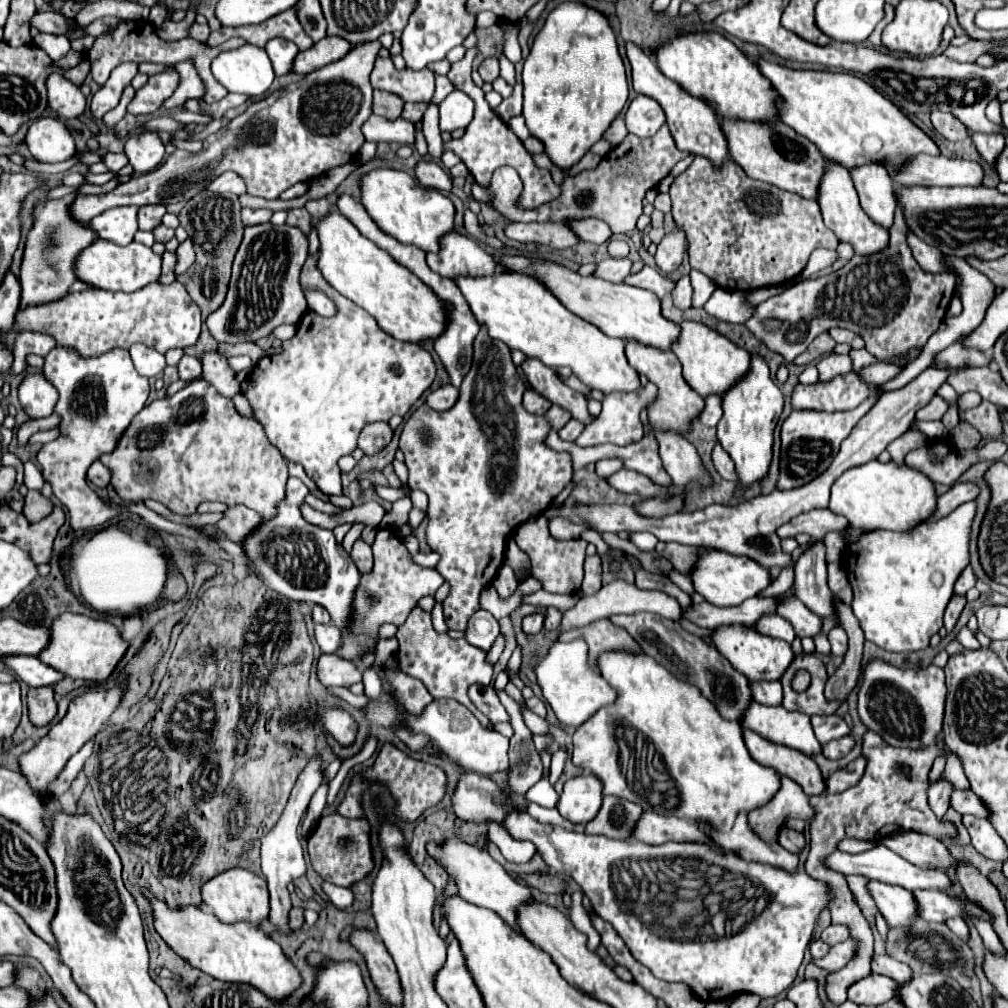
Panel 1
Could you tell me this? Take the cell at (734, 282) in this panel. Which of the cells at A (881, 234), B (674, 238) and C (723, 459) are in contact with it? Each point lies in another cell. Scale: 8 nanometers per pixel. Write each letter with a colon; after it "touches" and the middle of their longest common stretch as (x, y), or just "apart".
A: touches (825, 224)
B: touches (685, 235)
C: apart

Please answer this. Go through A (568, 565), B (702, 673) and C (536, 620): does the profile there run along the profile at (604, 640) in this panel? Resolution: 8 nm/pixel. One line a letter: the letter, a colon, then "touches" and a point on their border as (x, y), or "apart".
A: apart
B: touches (628, 633)
C: apart

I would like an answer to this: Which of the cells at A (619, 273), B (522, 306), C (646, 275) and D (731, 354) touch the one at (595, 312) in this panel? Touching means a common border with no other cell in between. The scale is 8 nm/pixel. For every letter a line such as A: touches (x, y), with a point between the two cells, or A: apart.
A: touches (607, 280)
B: touches (566, 306)
C: touches (643, 288)
D: touches (678, 338)

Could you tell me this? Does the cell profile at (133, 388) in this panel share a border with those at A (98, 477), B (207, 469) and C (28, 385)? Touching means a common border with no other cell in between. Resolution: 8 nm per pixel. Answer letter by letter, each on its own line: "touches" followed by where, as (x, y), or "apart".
A: touches (88, 468)
B: touches (121, 435)
C: touches (55, 388)

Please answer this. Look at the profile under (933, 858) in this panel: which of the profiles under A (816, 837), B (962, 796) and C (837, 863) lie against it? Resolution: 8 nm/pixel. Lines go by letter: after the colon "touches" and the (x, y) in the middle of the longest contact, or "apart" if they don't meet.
A: touches (915, 832)
B: apart
C: touches (908, 860)

